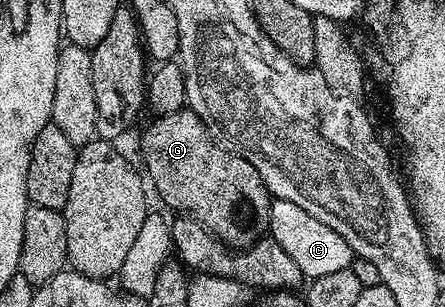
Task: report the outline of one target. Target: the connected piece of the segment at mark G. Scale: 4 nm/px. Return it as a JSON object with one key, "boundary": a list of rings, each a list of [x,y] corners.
{"boundary":[[[189,107],[172,113],[152,116],[152,121],[143,129],[139,145],[143,148],[143,161],[147,164],[146,176],[155,180],[159,197],[171,209],[190,215],[214,237],[233,249],[245,249],[268,232],[271,224],[272,196],[268,193],[259,172],[239,153],[233,153],[209,132],[203,120]]]}

